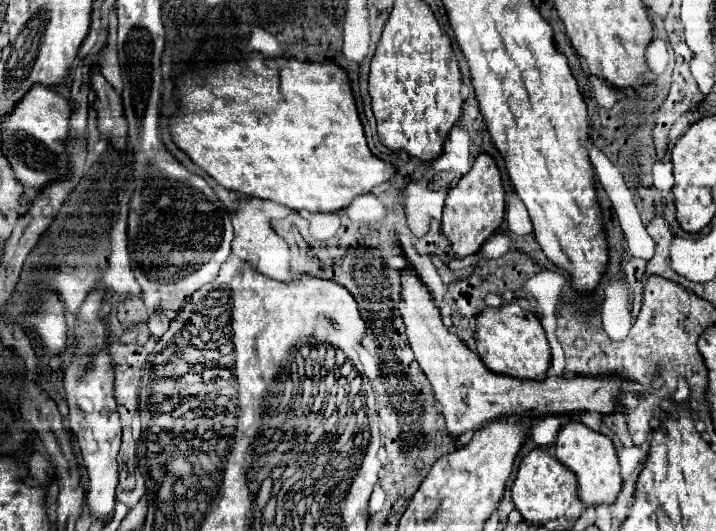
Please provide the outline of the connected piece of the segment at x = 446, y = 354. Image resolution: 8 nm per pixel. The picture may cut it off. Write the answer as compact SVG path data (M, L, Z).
M406 269L402 273L402 301L400 315L406 323L408 343L414 349L416 361L426 373L434 387L434 397L442 405L442 415L452 437L464 435L474 427L484 425L496 417L506 417L520 411L540 411L540 413L572 413L572 411L598 411L612 413L618 405L622 393L622 379L618 377L546 377L546 379L514 379L510 375L500 375L482 363L482 359L470 351L458 335L450 333L440 317L428 287L422 279Z

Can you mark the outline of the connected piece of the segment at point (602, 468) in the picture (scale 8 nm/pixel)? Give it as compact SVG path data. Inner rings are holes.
M570 419L566 425L560 427L554 443L554 451L556 451L556 459L576 473L580 485L578 495L586 507L600 505L600 503L614 503L622 487L622 477L620 477L620 463L616 457L616 449L606 435L592 431L578 419Z

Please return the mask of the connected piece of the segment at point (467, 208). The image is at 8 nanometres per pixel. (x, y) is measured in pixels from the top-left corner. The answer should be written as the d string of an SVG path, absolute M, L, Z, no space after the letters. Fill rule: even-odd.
M480 153L472 165L472 169L448 191L444 203L444 217L442 217L442 231L452 241L454 251L458 257L474 255L480 251L482 243L500 227L506 209L506 191L502 185L500 169L492 155Z

